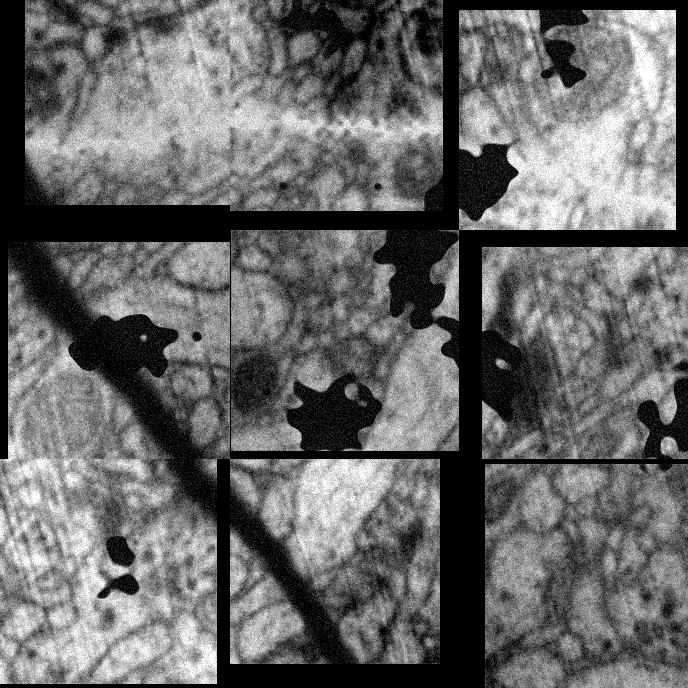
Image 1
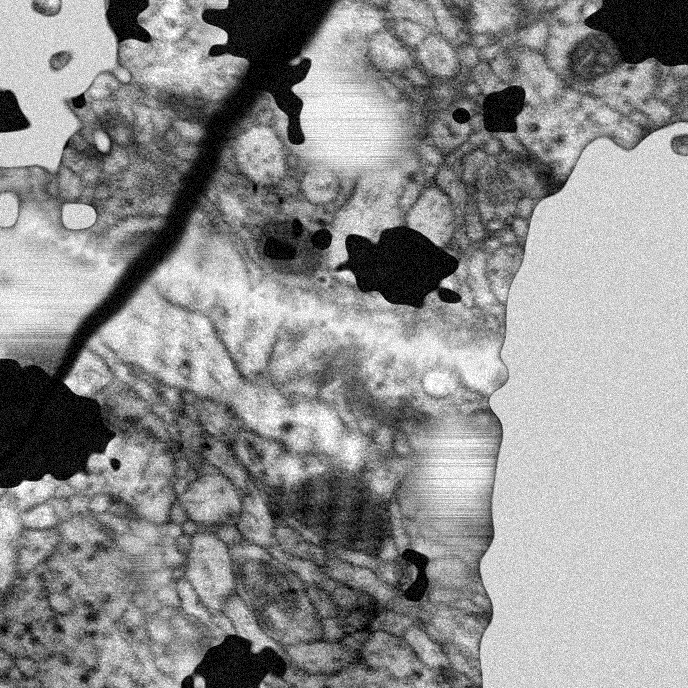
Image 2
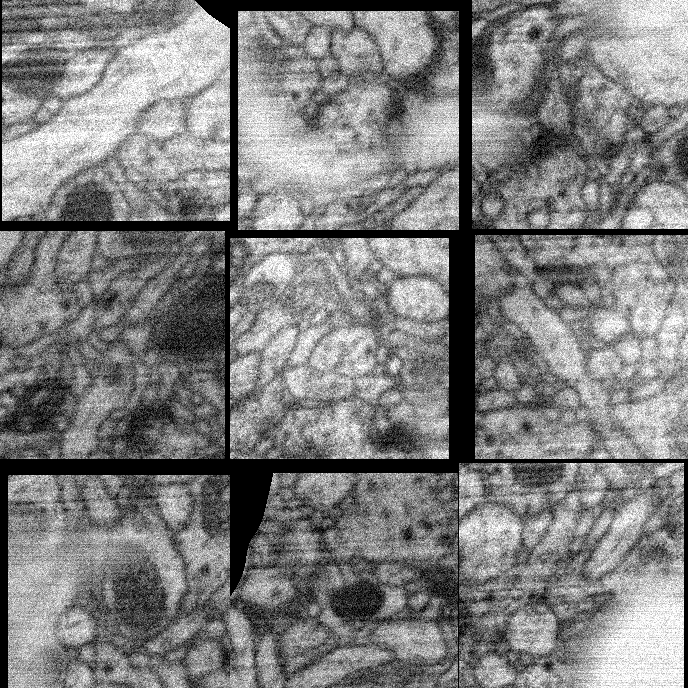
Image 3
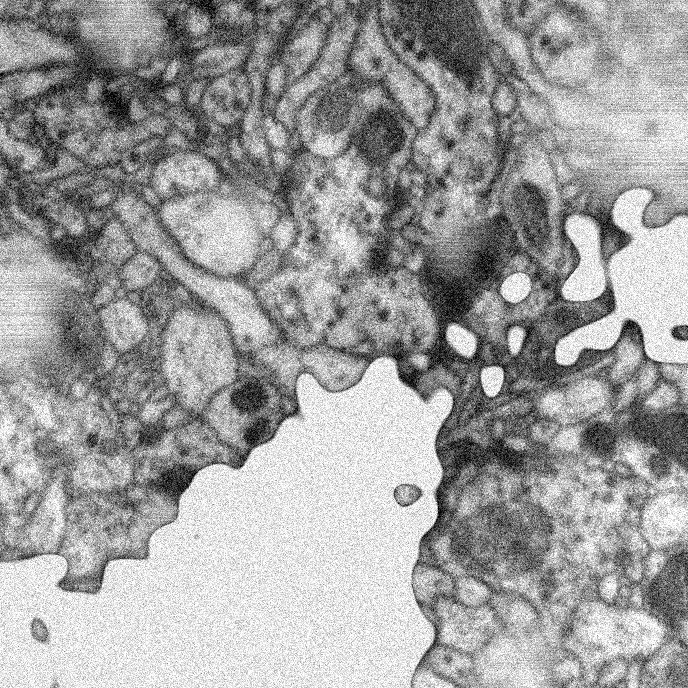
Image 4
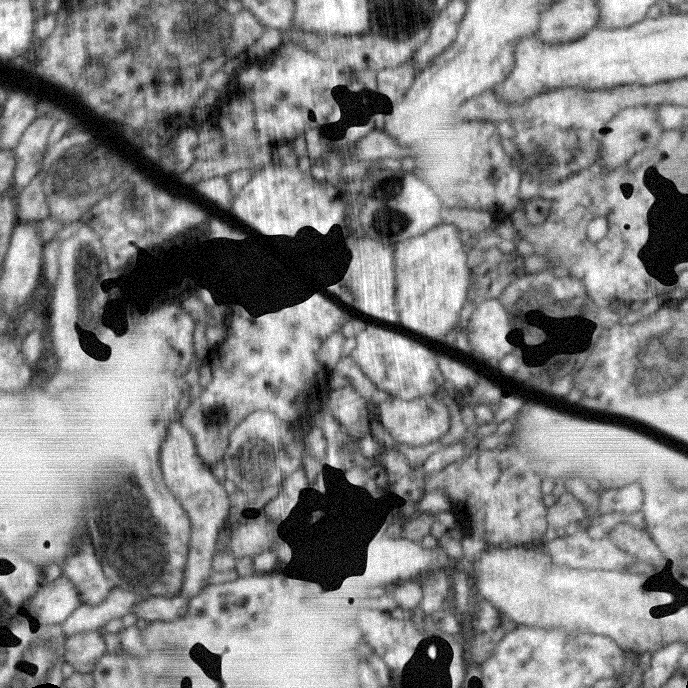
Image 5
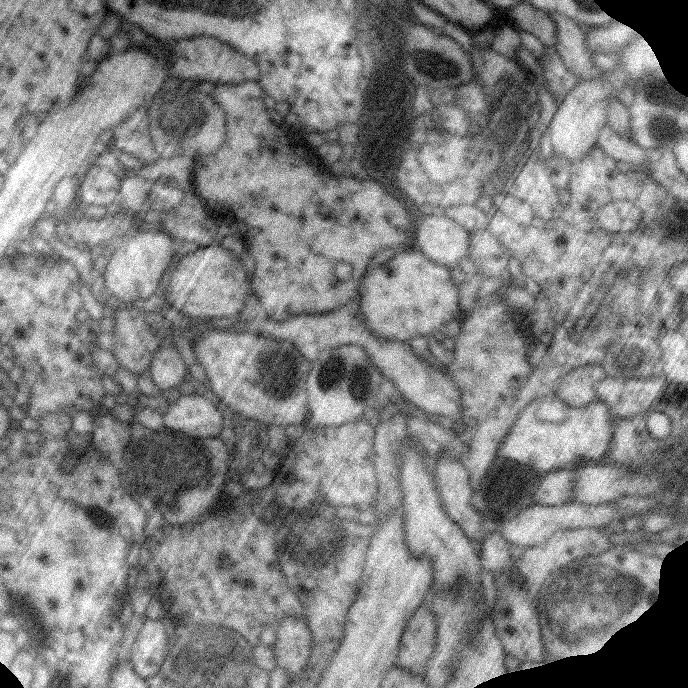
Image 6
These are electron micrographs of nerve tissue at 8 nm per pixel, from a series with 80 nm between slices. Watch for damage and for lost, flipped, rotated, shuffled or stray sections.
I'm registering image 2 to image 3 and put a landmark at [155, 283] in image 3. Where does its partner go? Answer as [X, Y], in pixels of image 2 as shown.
[330, 572]

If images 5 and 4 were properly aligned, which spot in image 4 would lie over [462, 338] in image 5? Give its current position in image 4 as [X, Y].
[152, 309]

